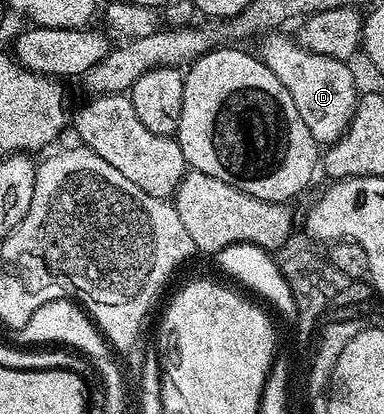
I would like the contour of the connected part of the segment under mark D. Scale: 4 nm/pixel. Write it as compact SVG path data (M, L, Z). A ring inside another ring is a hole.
M266 33L261 36L262 44L256 48L256 54L276 77L280 77L280 85L288 89L288 97L292 97L292 105L296 105L296 113L308 125L308 133L320 145L335 143L346 132L354 116L358 104L360 88L354 84L354 75L350 72L349 62L333 59L320 53L312 53L304 49L293 38L282 33Z

